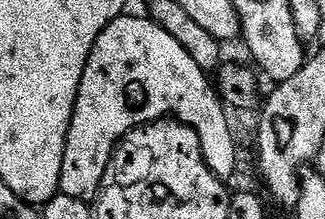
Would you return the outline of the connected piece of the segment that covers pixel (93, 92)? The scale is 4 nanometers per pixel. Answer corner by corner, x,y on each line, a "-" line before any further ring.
122,16
107,24
107,28
103,28
99,40
95,40
91,48
91,56
87,60
87,68
79,84
67,132
60,193
75,196
75,200
92,203
101,192
101,181
118,142
130,130
136,130
139,126
164,119
166,116
172,116
196,132
201,141
205,163
213,170
213,175
229,180
237,170
237,142
233,139
232,128
229,127
230,115
227,113
227,107
217,94
210,75
203,68
199,68
195,60
191,60
187,48
183,48
183,44
179,44
175,36
159,28
159,24
155,24
152,18
129,17

